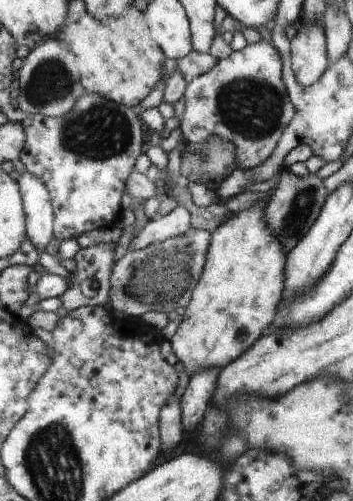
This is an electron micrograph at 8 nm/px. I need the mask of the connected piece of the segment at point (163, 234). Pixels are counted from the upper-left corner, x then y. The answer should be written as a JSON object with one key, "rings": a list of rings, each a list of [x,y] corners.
{"rings":[[[179,205],[166,216],[148,220],[148,223],[140,229],[140,233],[131,239],[129,251],[146,249],[148,245],[152,245],[156,241],[166,241],[171,237],[184,235],[190,227],[191,215],[184,205]]]}

